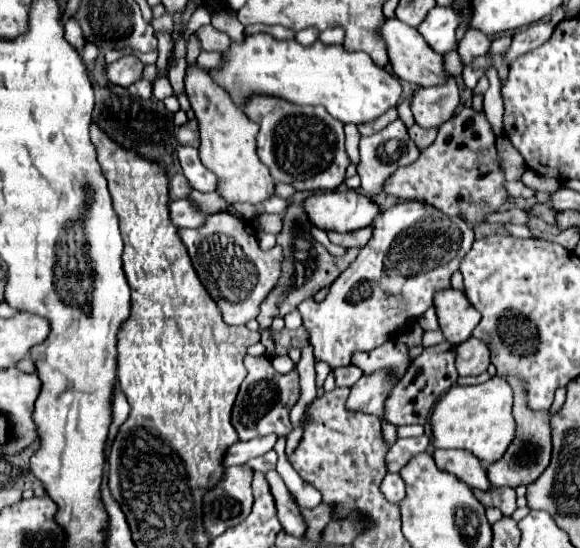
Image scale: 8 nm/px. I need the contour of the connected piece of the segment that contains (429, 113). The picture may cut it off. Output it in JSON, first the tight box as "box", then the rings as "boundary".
{"box":[411,80,459,128],"boundary":[[[455,80],[435,88],[419,88],[411,96],[411,112],[421,128],[439,128],[453,118],[457,104],[459,90]]]}

